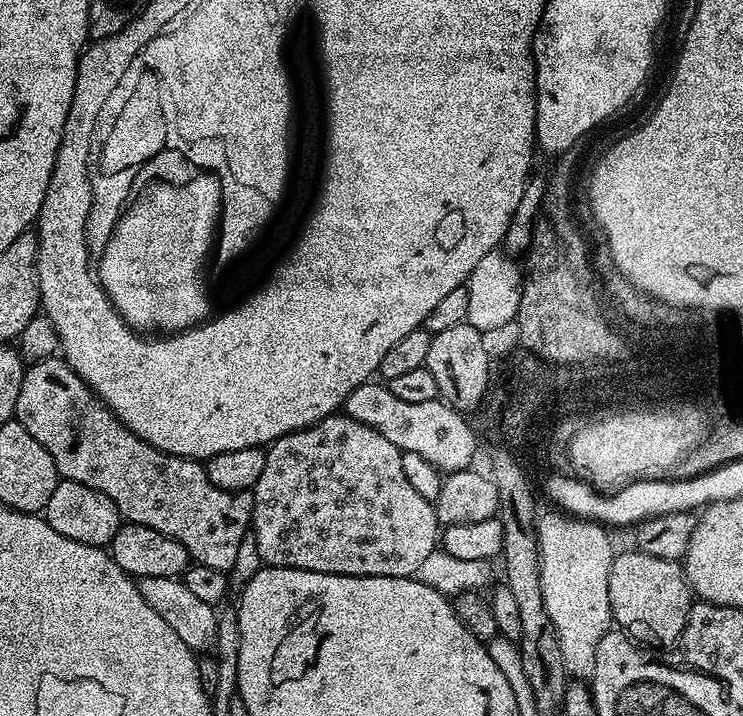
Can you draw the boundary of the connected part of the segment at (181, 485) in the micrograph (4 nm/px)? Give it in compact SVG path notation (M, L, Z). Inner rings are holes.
M59 355L51 356L45 360L38 360L27 365L24 373L24 381L22 382L22 390L18 390L14 420L15 423L22 425L26 430L30 430L30 434L34 434L34 438L38 438L38 442L42 442L42 446L46 446L46 454L50 454L50 458L54 458L56 471L63 479L82 482L82 486L90 486L94 490L106 494L106 498L110 498L114 502L114 506L120 511L121 517L127 523L141 524L158 534L166 534L170 538L182 542L182 546L186 546L189 557L195 563L201 564L202 566L211 566L214 570L222 570L227 573L231 571L235 564L235 559L238 557L238 548L242 545L242 538L250 532L250 525L252 523L252 492L227 492L226 490L222 490L210 480L207 471L202 467L201 461L189 460L187 456L171 456L165 452L159 452L154 446L150 446L142 438L138 438L138 434L132 432L127 425L109 410L100 401L100 397L92 391L91 386Z

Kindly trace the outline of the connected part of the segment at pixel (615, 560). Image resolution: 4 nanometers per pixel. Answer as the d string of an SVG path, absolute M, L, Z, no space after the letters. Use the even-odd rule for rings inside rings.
M639 550L613 555L608 579L608 606L617 625L645 624L664 644L672 644L684 635L694 607L694 593L684 577L684 569L675 560L654 558Z

